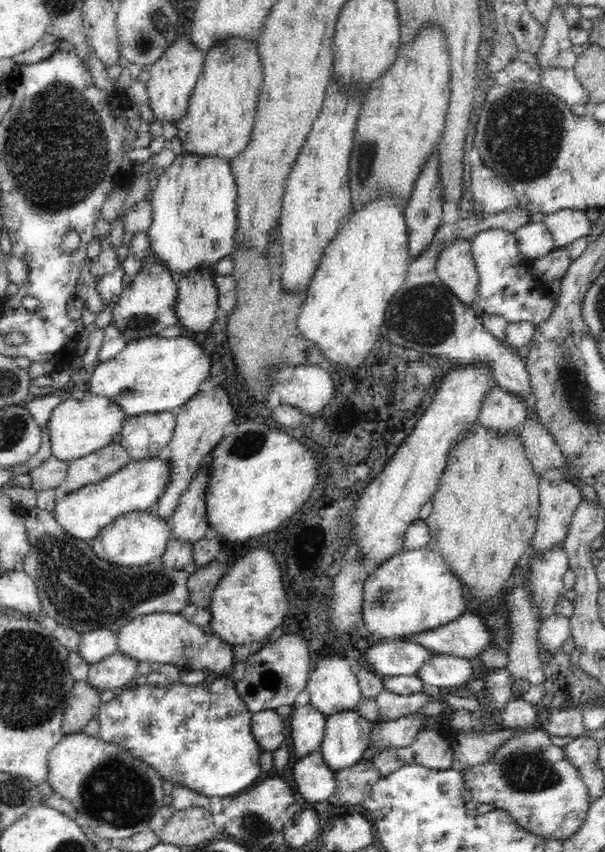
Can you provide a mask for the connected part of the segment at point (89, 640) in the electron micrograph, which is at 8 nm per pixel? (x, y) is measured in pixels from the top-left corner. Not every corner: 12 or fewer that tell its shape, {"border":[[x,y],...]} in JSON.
{"border":[[83,632],[77,650],[97,664],[117,653],[117,632]]}

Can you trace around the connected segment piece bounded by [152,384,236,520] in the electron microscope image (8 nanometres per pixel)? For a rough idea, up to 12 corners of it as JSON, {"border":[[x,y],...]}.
{"border":[[216,384],[181,406],[164,455],[172,478],[154,514],[170,520],[182,492],[232,427]]}

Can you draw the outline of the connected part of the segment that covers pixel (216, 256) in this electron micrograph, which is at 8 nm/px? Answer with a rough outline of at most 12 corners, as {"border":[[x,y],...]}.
{"border":[[186,152],[152,191],[149,253],[174,276],[231,255],[228,158]]}

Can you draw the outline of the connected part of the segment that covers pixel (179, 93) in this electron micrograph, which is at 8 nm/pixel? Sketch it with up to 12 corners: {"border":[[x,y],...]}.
{"border":[[174,40],[147,67],[154,120],[177,123],[205,54]]}

